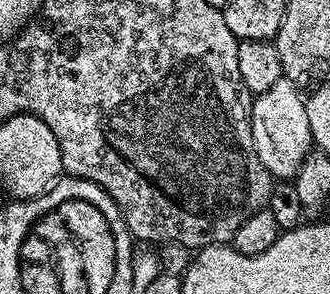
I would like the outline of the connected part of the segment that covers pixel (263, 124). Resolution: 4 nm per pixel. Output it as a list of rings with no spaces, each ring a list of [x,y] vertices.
[[[285,77],[279,78],[277,84],[273,84],[273,88],[254,95],[251,104],[253,148],[257,148],[257,160],[265,164],[272,179],[294,179],[295,173],[301,168],[301,160],[305,160],[305,156],[313,148],[306,107],[307,103],[300,87]]]

